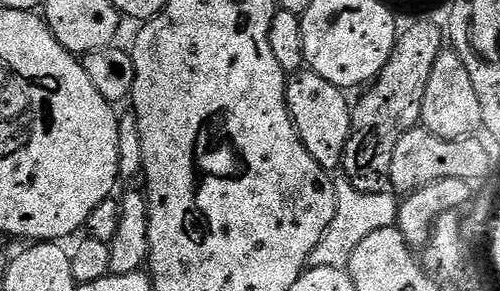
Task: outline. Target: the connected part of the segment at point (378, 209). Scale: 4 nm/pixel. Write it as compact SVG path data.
M348 182L341 183L333 185L334 213L332 214L332 222L328 222L320 242L316 242L316 246L312 246L308 261L311 268L328 266L329 268L345 269L350 259L350 251L361 240L368 238L368 234L376 234L376 230L395 227L399 201L389 191L361 192Z

